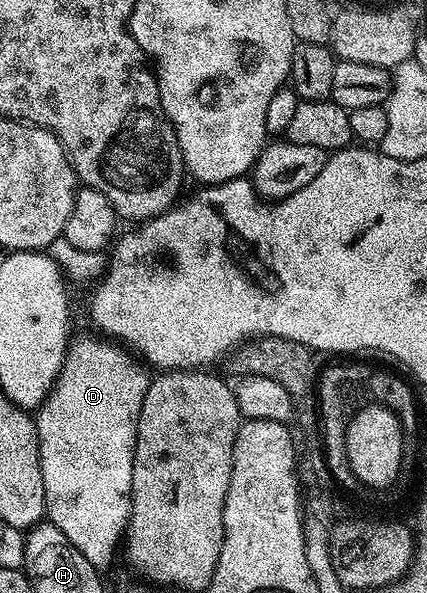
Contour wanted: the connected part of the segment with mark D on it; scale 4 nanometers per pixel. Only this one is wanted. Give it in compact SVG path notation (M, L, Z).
M77 338L68 345L55 385L38 407L34 419L49 521L64 533L65 540L81 552L89 564L104 568L115 558L115 544L118 540L120 543L131 513L137 420L141 416L149 374L122 345L111 340L98 342L95 338Z

